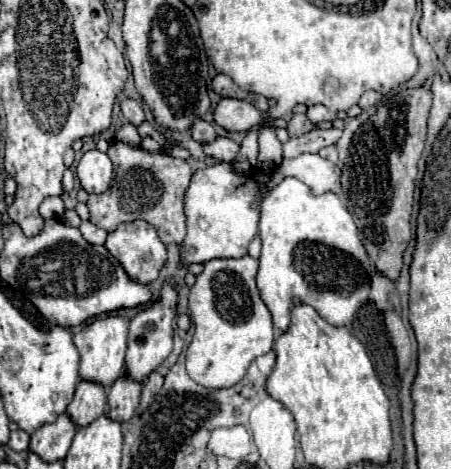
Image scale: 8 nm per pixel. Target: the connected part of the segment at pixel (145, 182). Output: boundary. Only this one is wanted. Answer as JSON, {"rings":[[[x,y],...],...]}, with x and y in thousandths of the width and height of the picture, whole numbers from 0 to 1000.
{"rings":[[[251,301],[237,318],[237,330],[251,343],[255,377],[233,412],[197,416],[193,441],[202,454],[202,475],[233,493],[255,493],[259,480],[277,471],[317,467],[348,488],[366,522],[397,522],[410,505],[406,412],[424,386],[424,356],[415,352],[415,343],[379,335],[370,326],[330,326],[273,301]]]}

